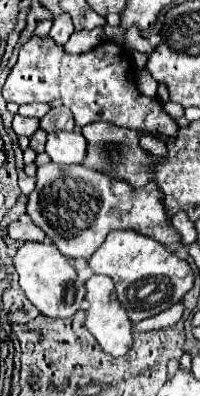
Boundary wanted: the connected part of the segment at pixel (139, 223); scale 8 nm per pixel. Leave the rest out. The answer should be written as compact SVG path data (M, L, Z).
M49 162L39 166L37 186L29 194L27 214L67 258L89 258L111 230L135 230L161 244L179 244L179 236L165 216L161 192L153 182L141 190L133 190L129 184L81 164L57 166Z

